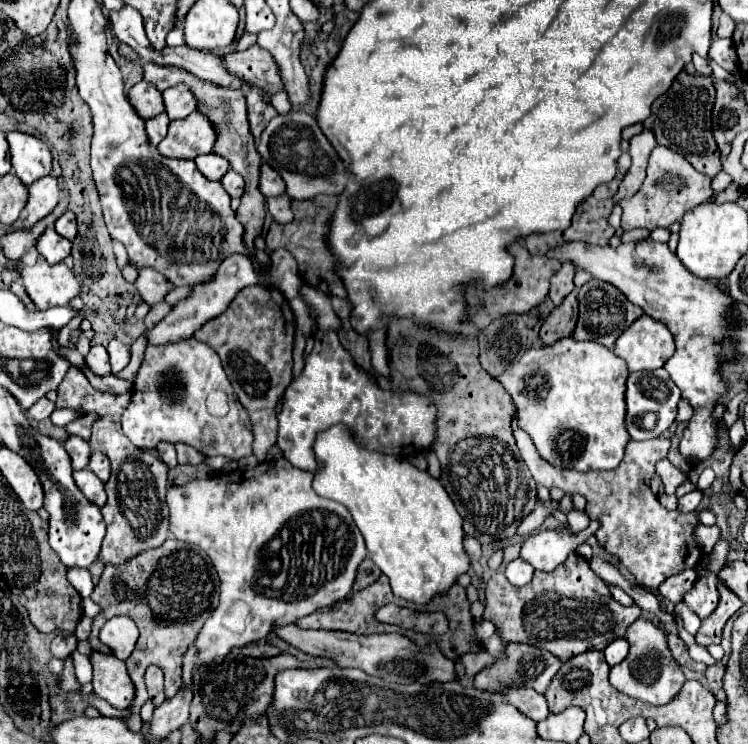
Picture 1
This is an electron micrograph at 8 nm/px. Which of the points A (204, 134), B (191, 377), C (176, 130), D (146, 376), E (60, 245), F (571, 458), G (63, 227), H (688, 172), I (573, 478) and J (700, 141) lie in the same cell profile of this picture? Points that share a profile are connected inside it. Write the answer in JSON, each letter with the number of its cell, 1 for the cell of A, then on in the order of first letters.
{"A":1,"B":2,"C":1,"D":2,"E":3,"F":4,"G":5,"H":6,"I":7,"J":8}

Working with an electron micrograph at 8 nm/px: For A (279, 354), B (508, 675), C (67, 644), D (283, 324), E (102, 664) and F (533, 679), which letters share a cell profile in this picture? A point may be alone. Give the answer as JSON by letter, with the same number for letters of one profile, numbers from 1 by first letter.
{"A":1,"B":2,"C":3,"D":1,"E":4,"F":2}

